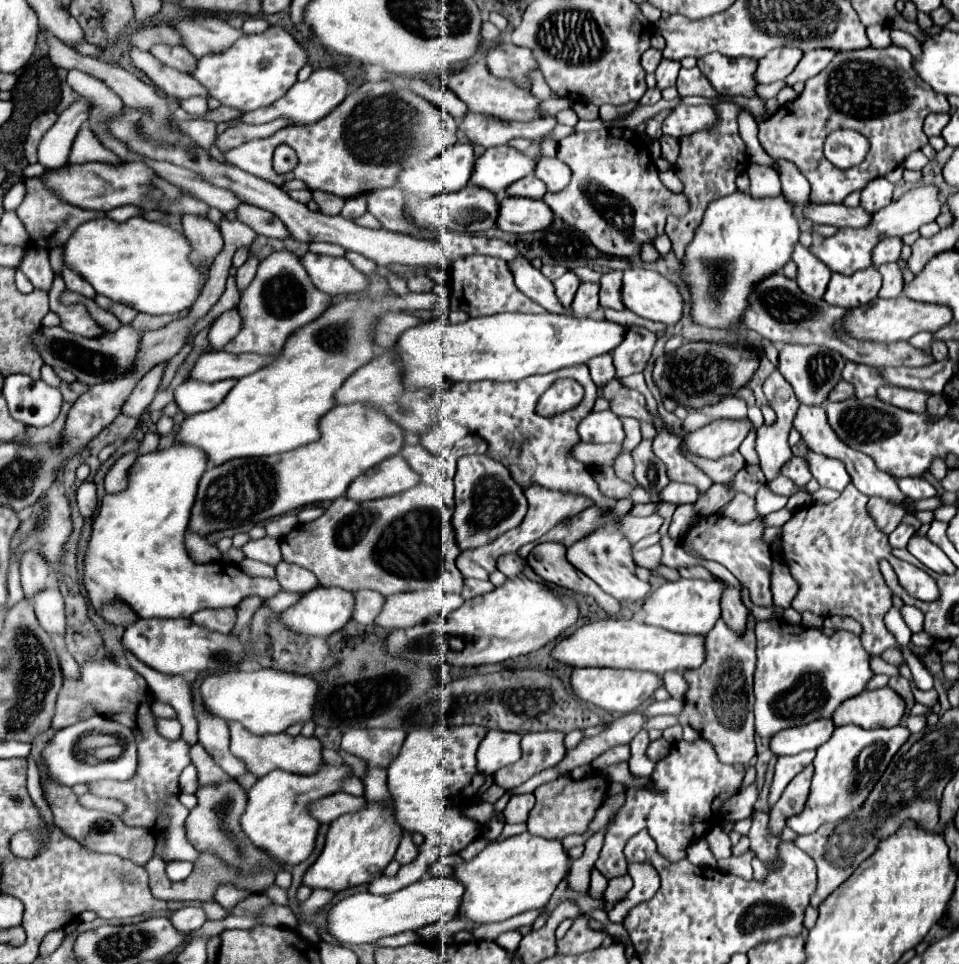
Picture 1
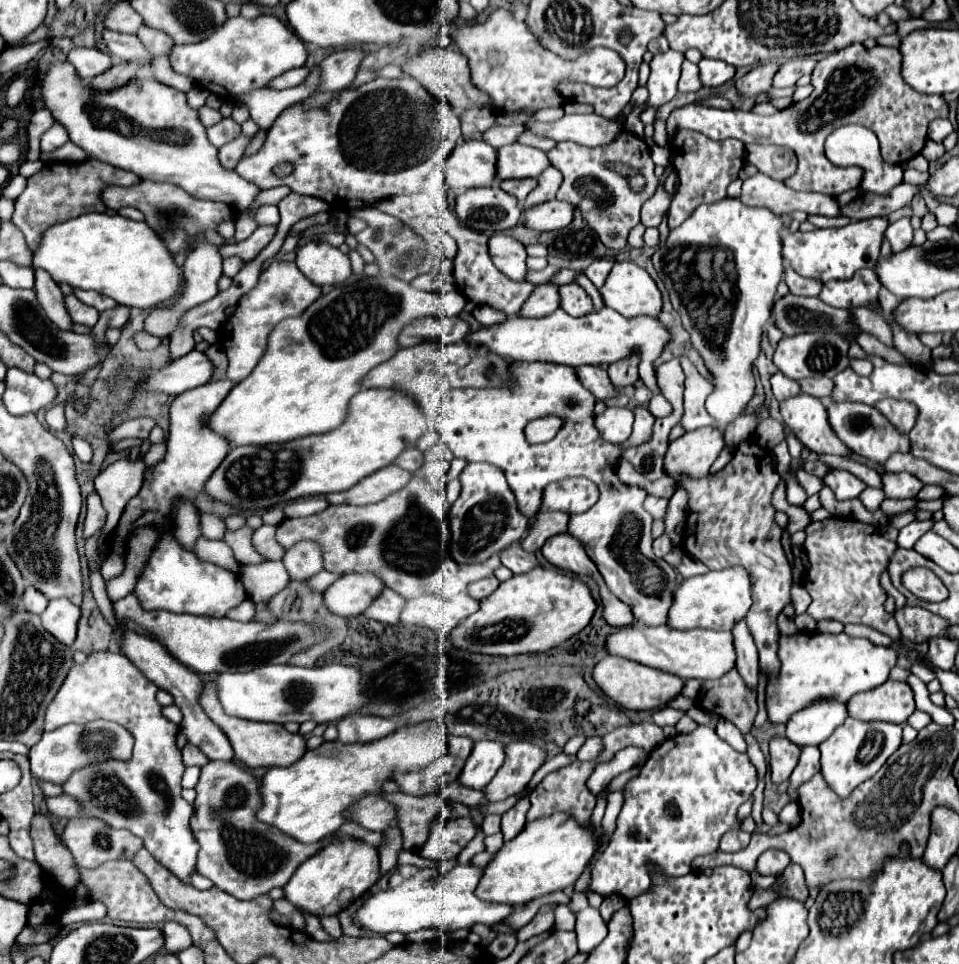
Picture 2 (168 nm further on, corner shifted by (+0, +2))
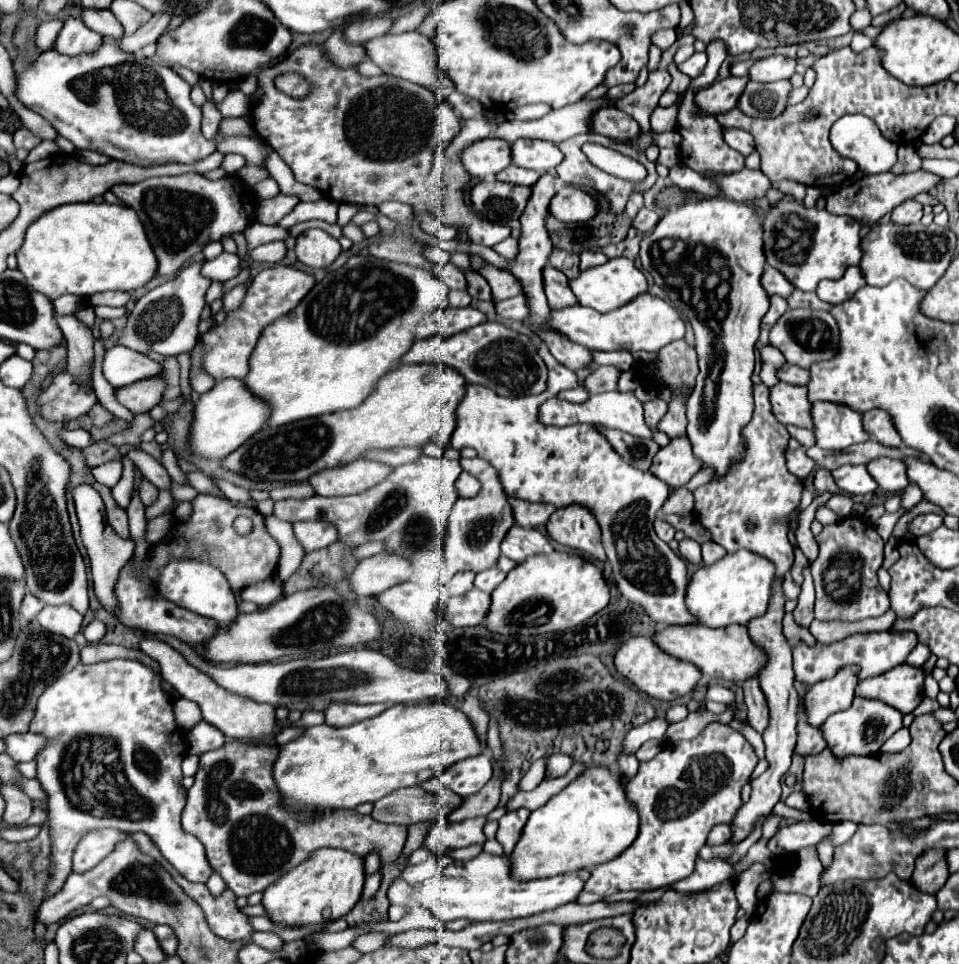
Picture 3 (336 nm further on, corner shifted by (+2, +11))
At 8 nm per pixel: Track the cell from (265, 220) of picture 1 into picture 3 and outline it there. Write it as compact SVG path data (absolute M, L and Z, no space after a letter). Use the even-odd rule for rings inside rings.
M266 177L264 181L260 181L258 185L254 185L254 189L262 199L268 199L268 197L274 197L274 195L280 193L280 187L272 177Z

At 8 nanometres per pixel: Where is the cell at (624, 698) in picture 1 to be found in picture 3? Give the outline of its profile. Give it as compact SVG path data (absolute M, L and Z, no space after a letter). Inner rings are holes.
M632 637L630 641L626 641L616 657L614 657L616 669L628 677L640 691L648 693L650 697L656 699L664 699L664 701L674 701L680 699L688 693L692 693L692 689L698 685L698 681L702 679L702 671L688 663L688 661L680 661L668 653L664 653L650 637Z

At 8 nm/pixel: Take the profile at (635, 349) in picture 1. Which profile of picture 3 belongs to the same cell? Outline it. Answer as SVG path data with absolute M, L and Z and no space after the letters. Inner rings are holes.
M598 367L596 371L592 371L592 373L586 377L584 389L586 389L590 395L614 391L618 377L620 377L620 371L618 371L616 367Z

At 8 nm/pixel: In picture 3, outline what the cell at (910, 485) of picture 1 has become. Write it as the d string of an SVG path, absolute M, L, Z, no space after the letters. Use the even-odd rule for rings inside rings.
M878 457L870 461L866 469L884 491L900 491L910 483L906 477L906 467L898 459Z

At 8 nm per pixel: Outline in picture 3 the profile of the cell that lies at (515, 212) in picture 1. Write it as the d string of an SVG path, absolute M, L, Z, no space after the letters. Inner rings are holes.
M572 185L558 191L550 203L550 213L560 221L584 223L596 217L598 203L586 191L580 191Z

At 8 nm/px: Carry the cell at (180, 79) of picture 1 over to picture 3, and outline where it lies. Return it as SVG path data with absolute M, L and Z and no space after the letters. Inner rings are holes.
M82 7L80 19L96 33L100 35L110 35L114 39L122 39L122 25L118 25L118 19L108 11L108 9L88 9Z

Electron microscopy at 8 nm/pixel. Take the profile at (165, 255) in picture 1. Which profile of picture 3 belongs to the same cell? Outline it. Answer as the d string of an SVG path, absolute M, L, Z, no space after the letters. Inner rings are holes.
M70 203L56 209L46 211L40 215L24 233L24 243L16 251L18 271L26 277L28 285L48 297L50 301L58 299L60 295L80 295L92 297L96 293L106 291L136 291L138 287L146 285L158 269L154 261L154 251L150 249L148 237L142 229L142 223L134 209L124 205L110 205L110 203Z

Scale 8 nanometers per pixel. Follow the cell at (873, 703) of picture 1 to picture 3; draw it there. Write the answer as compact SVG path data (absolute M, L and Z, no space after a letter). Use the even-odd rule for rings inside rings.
M908 663L896 665L894 669L862 679L856 687L858 697L878 697L888 705L894 705L898 711L912 713L922 701L926 673L922 667L912 667Z

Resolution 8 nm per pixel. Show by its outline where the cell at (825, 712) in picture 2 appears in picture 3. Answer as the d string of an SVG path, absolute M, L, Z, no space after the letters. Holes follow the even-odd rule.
M848 665L842 667L834 677L822 679L810 687L804 697L804 707L806 713L810 713L810 721L814 721L814 725L822 725L832 713L844 711L848 705L852 705L856 683L858 667Z

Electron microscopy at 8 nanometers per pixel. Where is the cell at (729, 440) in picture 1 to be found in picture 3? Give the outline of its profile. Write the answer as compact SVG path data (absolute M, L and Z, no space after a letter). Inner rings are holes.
M686 437L674 439L666 447L662 447L650 467L650 473L672 489L684 487L698 471L698 461L694 461L694 453Z

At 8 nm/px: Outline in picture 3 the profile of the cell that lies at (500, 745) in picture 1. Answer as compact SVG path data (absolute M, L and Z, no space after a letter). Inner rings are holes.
M484 753L482 757L472 757L470 761L460 761L458 765L452 765L446 769L446 773L440 775L446 789L468 797L472 793L478 793L492 777L492 765L490 755Z

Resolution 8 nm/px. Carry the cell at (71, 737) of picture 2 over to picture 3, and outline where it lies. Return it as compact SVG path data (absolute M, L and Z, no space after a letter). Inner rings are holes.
M22 733L22 735L4 737L4 743L6 743L6 753L14 761L32 761L36 757L38 749L42 749L42 745L46 743L46 739L42 735Z

